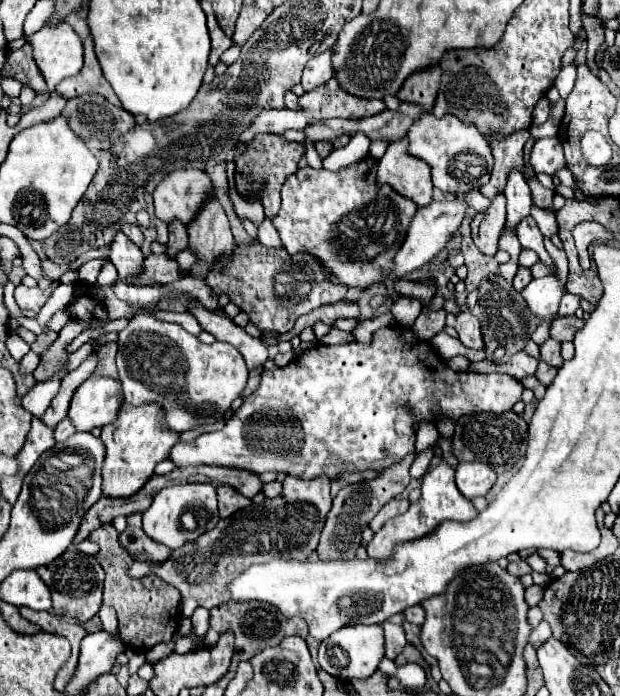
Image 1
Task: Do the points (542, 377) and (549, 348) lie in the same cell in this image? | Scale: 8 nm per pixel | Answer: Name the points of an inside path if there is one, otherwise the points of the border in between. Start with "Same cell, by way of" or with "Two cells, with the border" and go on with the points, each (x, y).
Two cells, with the border (540, 360), (544, 361), (545, 363), (547, 363), (547, 365), (550, 365), (552, 368), (557, 368), (558, 370)

